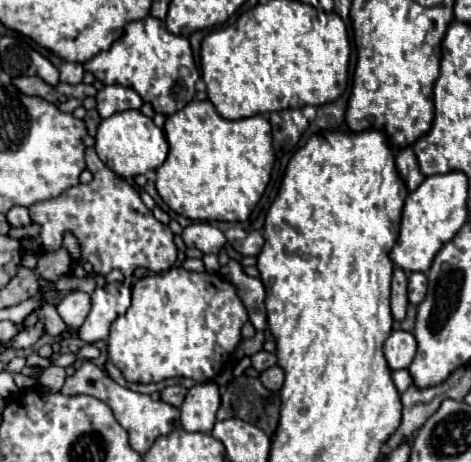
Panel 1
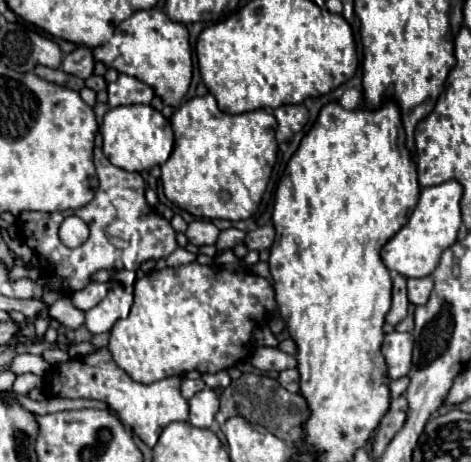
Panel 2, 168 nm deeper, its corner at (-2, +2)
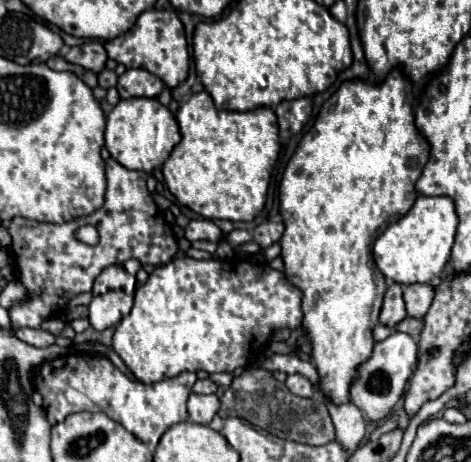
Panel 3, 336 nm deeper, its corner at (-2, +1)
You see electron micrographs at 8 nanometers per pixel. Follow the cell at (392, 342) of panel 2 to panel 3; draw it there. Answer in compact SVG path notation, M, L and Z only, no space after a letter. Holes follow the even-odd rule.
M392 331L390 337L374 345L370 359L360 363L360 367L356 367L358 375L350 385L350 401L360 411L364 411L366 421L378 423L390 415L390 411L404 395L406 383L412 377L412 369L416 367L416 359L418 359L418 343L408 333Z

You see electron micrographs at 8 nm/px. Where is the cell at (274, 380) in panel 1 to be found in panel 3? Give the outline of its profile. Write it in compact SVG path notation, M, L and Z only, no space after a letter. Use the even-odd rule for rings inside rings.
M288 375L286 387L288 387L294 395L298 395L298 397L314 397L314 395L316 395L312 383L310 383L306 377L302 377L302 375Z

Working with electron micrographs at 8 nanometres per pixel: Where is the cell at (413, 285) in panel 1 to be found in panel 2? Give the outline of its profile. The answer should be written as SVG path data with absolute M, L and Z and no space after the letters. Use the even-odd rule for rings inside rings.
M426 276L426 278L410 278L408 280L408 300L416 306L420 304L426 304L428 298L430 298L430 292L432 292L432 278Z

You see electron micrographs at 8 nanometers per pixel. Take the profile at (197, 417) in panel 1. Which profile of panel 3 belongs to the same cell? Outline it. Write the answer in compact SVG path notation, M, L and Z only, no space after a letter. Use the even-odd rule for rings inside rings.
M192 393L188 399L188 417L194 423L208 425L220 407L220 399L216 395L198 395Z

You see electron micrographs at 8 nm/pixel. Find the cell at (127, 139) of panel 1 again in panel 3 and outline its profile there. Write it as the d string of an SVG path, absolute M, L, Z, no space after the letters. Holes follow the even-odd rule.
M132 97L132 99L122 99L110 111L106 119L104 137L106 137L106 149L120 165L150 173L168 159L170 151L180 141L180 131L176 117L158 99Z

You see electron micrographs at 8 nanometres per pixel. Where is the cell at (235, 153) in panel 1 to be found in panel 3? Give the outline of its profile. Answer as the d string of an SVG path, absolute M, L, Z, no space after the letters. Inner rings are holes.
M206 91L194 93L176 113L182 141L172 149L164 163L164 179L170 193L194 213L206 219L228 219L228 221L254 221L266 203L268 183L272 169L278 161L278 121L270 107L258 107L252 111L218 111L212 97Z

